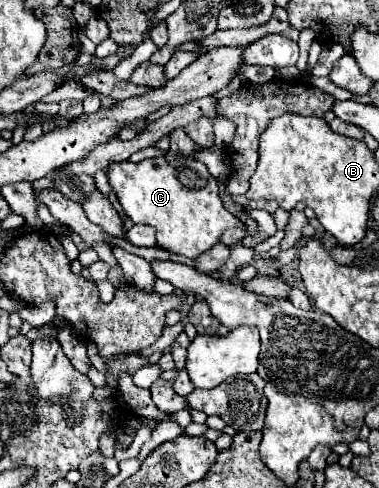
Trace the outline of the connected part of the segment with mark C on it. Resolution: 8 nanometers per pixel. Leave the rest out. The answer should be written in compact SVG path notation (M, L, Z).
M163 157L145 159L141 163L121 161L107 167L107 177L133 223L153 225L157 229L157 245L171 253L197 259L219 241L219 235L227 227L243 227L243 223L223 207L217 179L195 159L185 157L179 159L179 163Z

